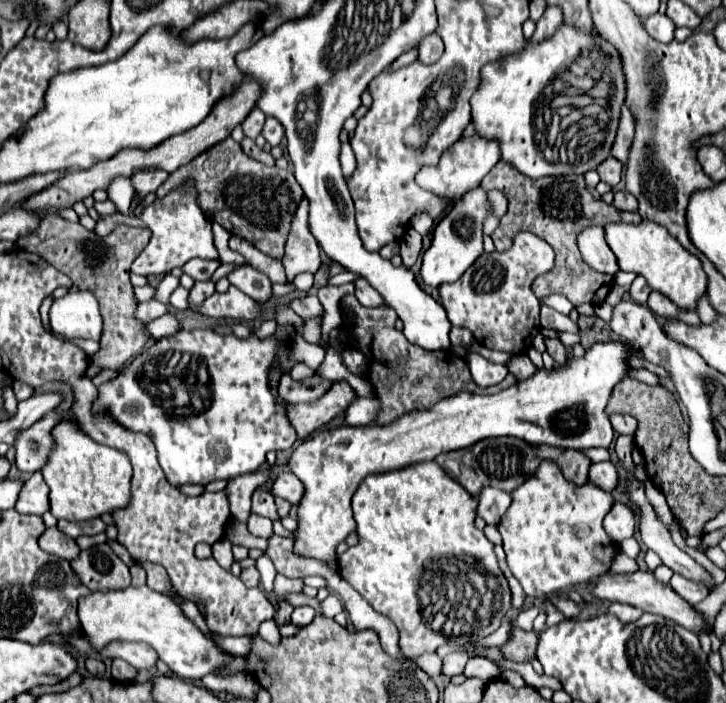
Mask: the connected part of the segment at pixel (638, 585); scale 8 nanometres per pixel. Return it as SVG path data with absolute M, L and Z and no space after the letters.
M606 572L606 576L598 576L598 580L594 580L594 590L592 594L598 598L598 600L610 600L610 602L622 602L622 604L630 604L630 606L636 606L640 608L642 612L650 612L650 614L658 614L658 616L664 616L692 632L706 632L706 620L686 602L682 600L672 588L660 584L652 572L632 572L632 574L612 574L612 572Z

